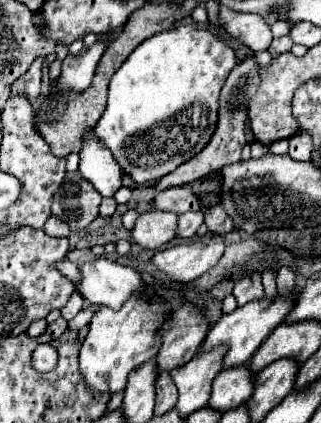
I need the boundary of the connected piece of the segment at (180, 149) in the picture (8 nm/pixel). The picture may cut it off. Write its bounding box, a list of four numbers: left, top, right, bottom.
[96,25,236,185]

